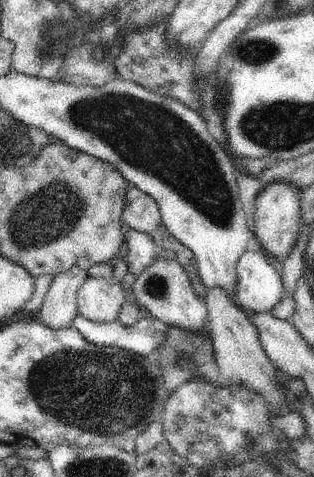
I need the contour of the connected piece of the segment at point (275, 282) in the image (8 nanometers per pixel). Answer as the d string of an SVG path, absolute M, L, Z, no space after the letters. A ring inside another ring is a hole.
M253 248L245 251L237 261L236 283L237 298L244 308L243 312L271 313L273 308L277 306L277 302L286 294L283 283L281 283L281 274L272 264L267 262L263 252Z

